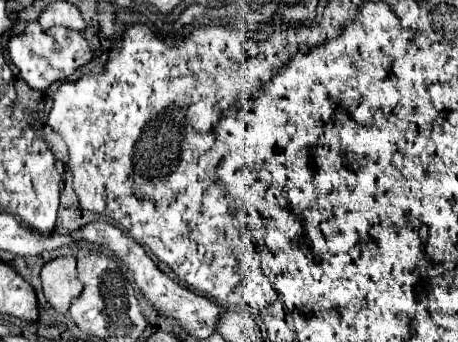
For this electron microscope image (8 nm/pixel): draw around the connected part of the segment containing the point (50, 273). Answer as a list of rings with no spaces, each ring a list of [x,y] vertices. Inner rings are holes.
[[[66,256],[44,264],[42,268],[42,292],[48,304],[58,312],[66,314],[72,300],[80,296],[82,284],[76,274],[76,256]]]

